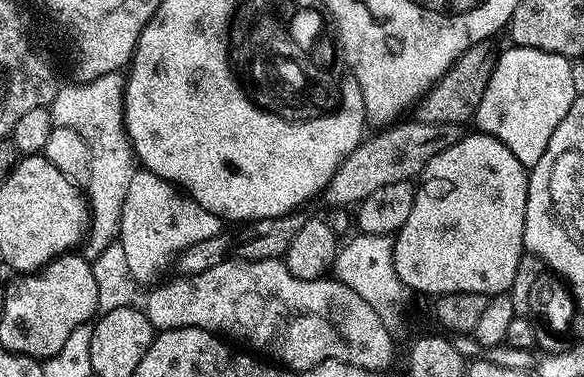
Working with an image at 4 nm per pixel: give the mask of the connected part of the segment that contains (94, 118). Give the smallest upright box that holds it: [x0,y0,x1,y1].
[48,71,135,261]

